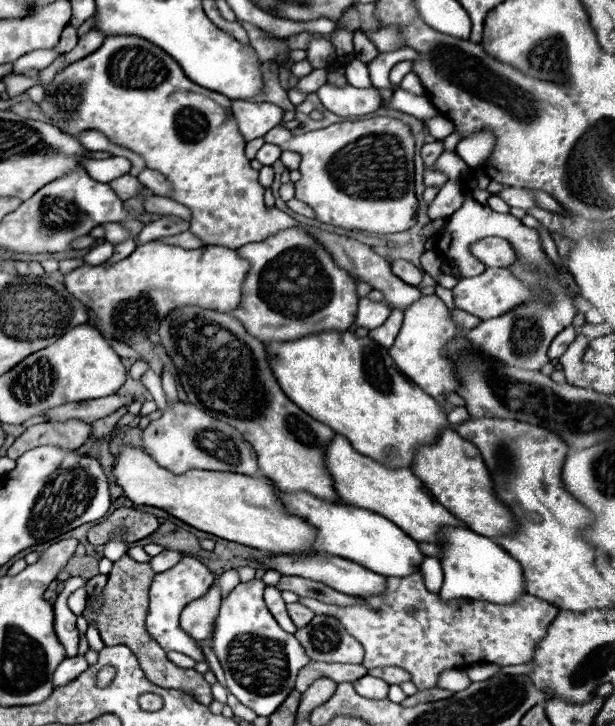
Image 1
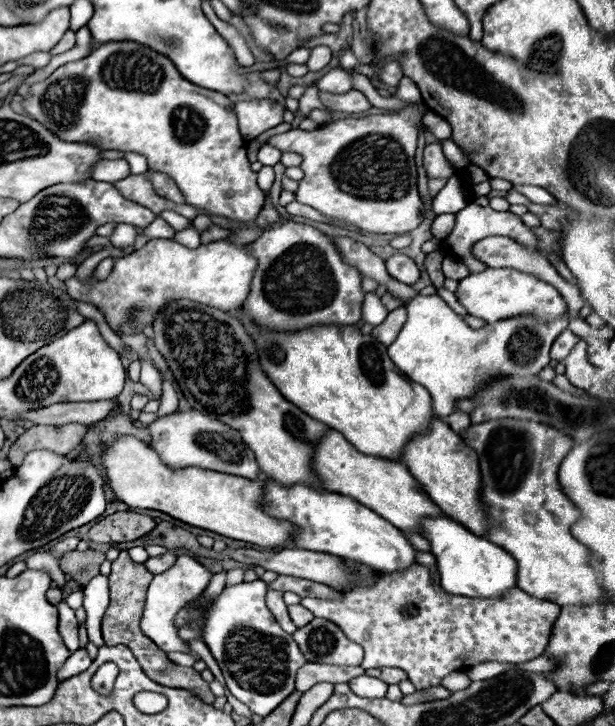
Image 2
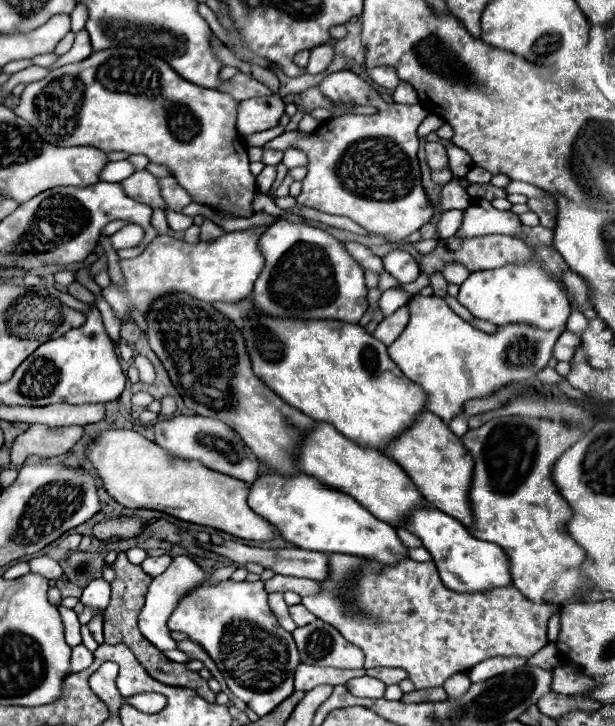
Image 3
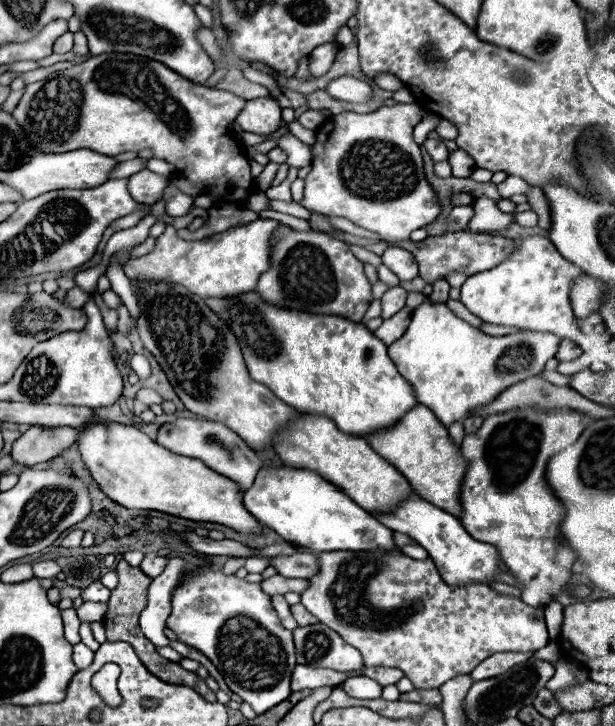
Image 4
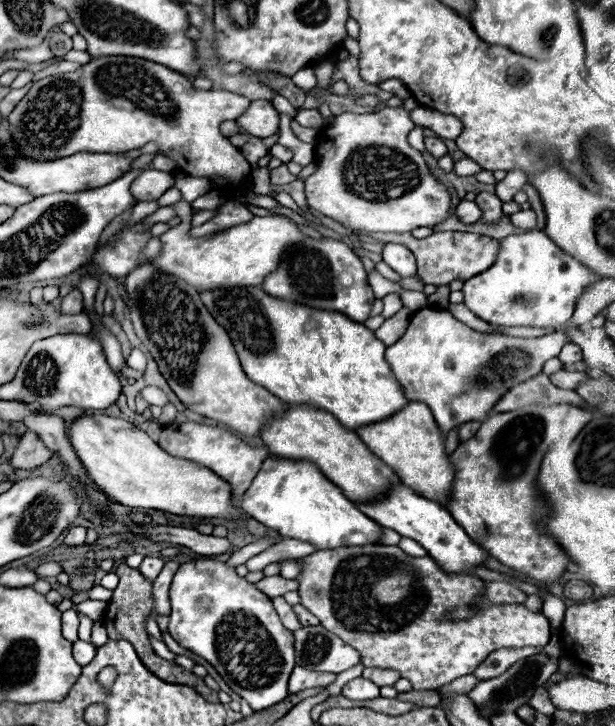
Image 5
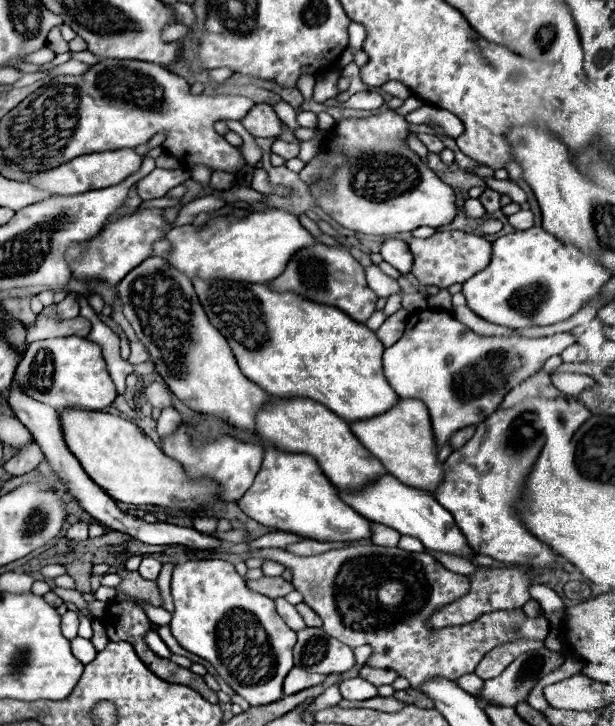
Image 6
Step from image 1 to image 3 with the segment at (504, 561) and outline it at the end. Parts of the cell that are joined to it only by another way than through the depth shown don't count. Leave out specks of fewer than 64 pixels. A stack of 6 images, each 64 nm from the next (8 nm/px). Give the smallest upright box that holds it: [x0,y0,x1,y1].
[396,506,512,592]

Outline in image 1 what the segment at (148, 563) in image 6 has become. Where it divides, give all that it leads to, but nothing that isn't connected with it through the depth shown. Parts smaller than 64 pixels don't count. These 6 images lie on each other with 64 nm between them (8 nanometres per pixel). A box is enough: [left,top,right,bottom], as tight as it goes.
[150,550,182,572]

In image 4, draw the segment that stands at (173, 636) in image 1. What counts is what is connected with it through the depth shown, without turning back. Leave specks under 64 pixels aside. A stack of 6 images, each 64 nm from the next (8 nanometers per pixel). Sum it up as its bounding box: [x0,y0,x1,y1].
[140,558,188,646]

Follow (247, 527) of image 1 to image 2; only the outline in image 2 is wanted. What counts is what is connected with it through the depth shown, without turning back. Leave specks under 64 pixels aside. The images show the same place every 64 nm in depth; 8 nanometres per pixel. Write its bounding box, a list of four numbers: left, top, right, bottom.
[100,434,294,548]

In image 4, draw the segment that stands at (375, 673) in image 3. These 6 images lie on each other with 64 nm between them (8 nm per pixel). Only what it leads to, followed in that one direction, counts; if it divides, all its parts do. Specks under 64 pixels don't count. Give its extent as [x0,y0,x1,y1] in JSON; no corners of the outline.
[364,668,404,686]

